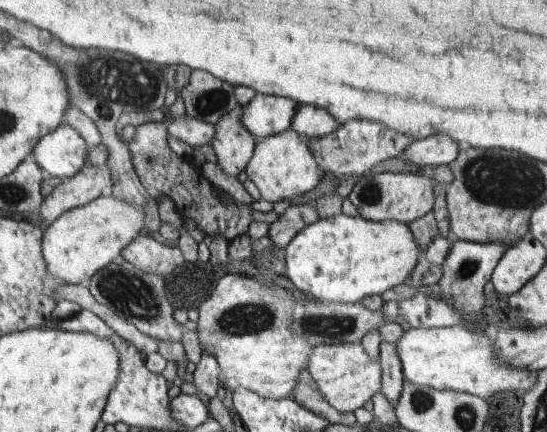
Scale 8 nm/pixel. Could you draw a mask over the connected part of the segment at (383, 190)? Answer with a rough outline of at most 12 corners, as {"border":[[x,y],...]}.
{"border":[[363,174],[348,198],[359,216],[410,223],[432,210],[433,178]]}

